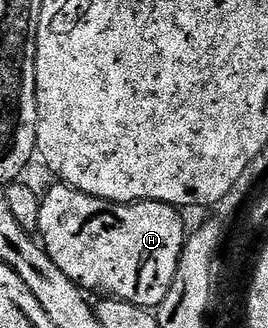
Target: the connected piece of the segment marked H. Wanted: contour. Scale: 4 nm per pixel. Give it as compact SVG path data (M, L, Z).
M56 182L56 185L53 186L52 189L49 190L48 193L43 193L42 199L40 201L40 223L38 229L38 236L39 239L42 241L45 250L48 252L48 256L54 262L54 266L58 266L58 270L62 270L62 274L66 274L66 278L70 278L76 284L80 285L81 289L89 290L88 288L93 288L94 291L100 292L96 294L103 294L105 297L108 298L115 298L117 300L125 300L126 302L130 302L134 306L142 306L143 308L149 310L156 310L159 309L159 304L163 302L164 299L168 296L168 291L171 290L172 286L177 283L176 281L176 271L179 268L179 258L183 254L184 242L186 239L186 229L184 230L184 220L180 216L181 213L177 211L175 207L171 204L163 204L162 202L154 202L153 200L137 200L134 204L112 204L108 200L99 200L98 198L94 198L90 194L86 194L85 192L79 192L77 188L70 188L67 184L63 182Z

